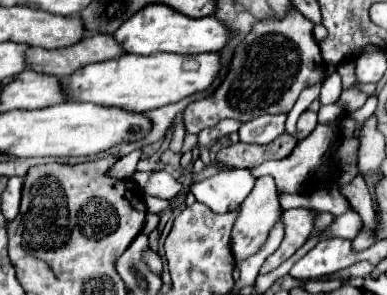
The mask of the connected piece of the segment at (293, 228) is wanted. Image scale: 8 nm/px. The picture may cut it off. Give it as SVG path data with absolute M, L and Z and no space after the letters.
M303 208L285 210L283 222L285 222L285 238L283 238L281 246L265 260L265 264L261 266L261 274L275 270L281 262L291 258L307 242L309 234L313 230L313 224L315 224L315 212L303 210Z

